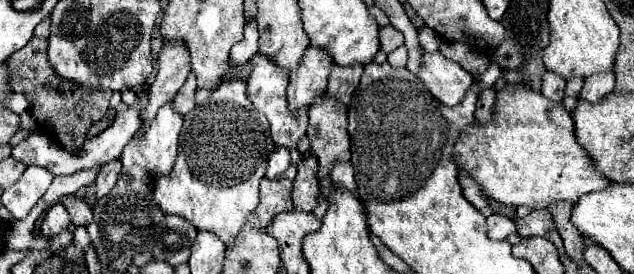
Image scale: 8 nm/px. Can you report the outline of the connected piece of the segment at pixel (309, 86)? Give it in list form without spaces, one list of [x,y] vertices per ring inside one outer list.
[[[308,47],[296,67],[290,73],[288,105],[292,111],[308,109],[318,95],[326,91],[328,75],[332,69],[332,57],[320,47]]]

